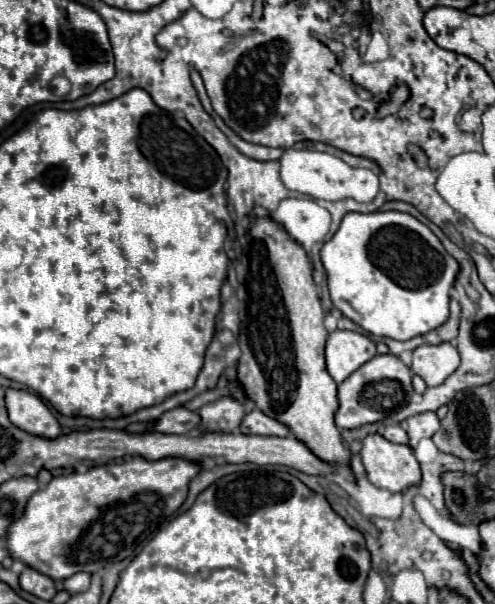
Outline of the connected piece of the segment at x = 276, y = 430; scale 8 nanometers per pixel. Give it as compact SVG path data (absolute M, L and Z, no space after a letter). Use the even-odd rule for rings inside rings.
M258 408L252 410L250 414L244 416L242 424L240 424L240 432L242 434L262 434L262 436L280 436L286 438L290 436L290 430L280 424L274 418L268 418L264 412L260 412Z

